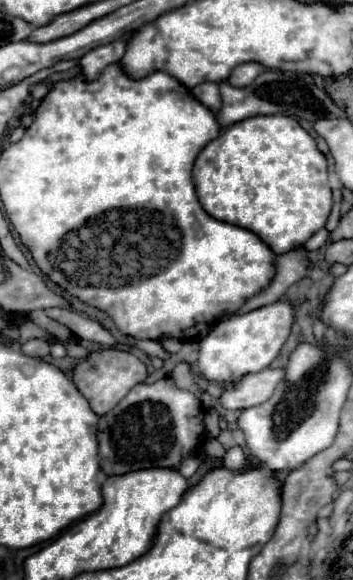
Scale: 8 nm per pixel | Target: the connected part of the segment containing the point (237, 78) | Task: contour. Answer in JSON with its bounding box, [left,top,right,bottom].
[229,63,263,87]

